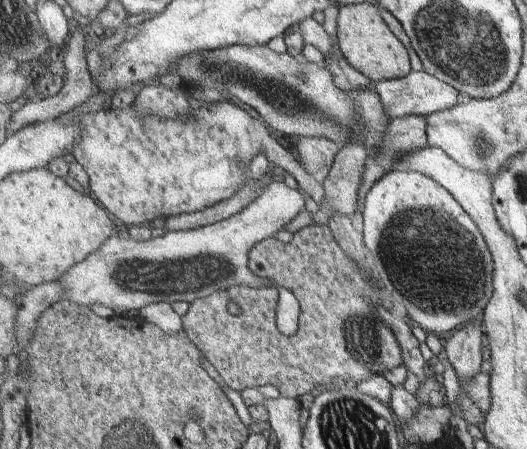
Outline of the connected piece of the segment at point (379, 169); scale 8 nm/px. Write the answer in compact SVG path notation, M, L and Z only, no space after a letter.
M424 115L396 117L385 133L385 140L378 150L378 157L368 157L367 169L364 173L363 185L359 192L359 212L362 212L368 192L393 164L408 151L424 148L428 145L427 118Z

